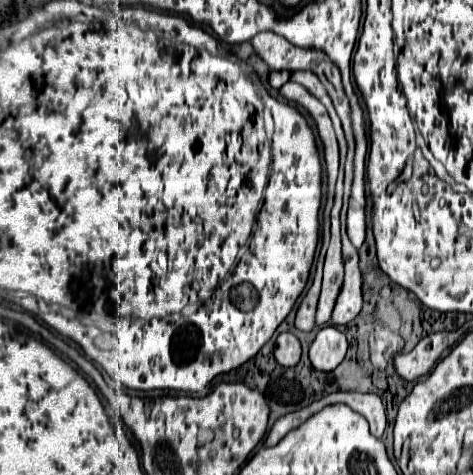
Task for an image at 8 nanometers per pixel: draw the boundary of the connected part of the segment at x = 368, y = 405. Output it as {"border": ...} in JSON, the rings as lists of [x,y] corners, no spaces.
{"border":[[[358,393],[358,407],[352,407],[360,411],[368,423],[370,423],[370,433],[376,437],[384,435],[386,429],[386,407],[376,393]]]}

